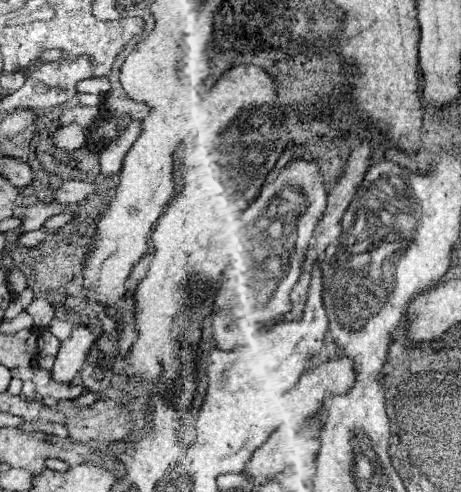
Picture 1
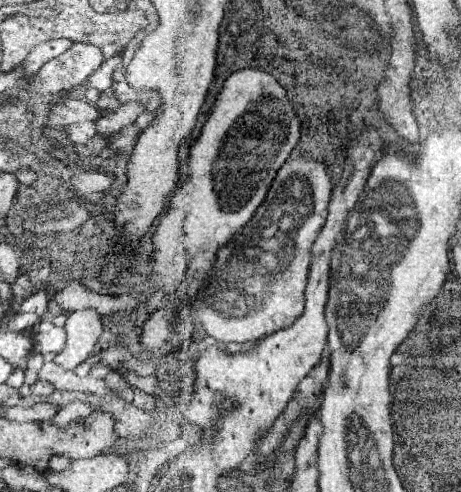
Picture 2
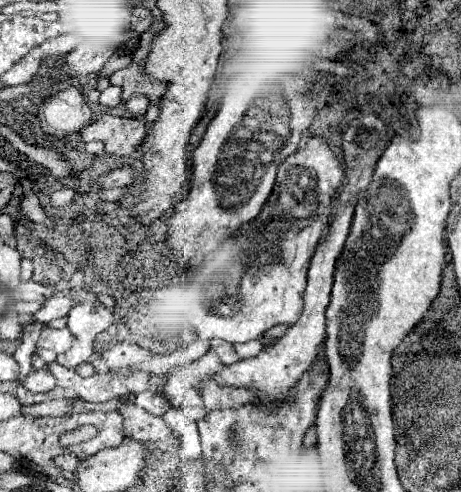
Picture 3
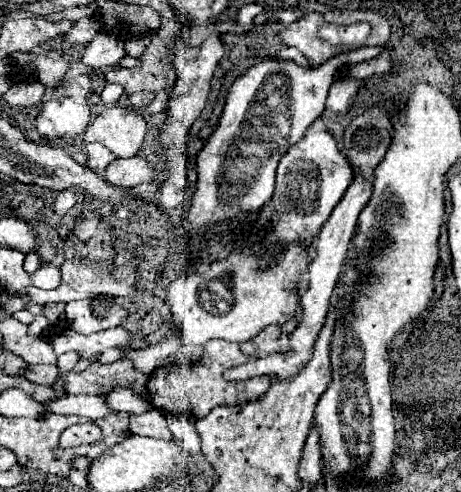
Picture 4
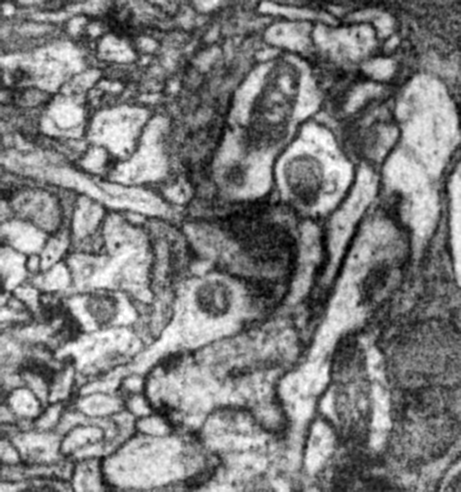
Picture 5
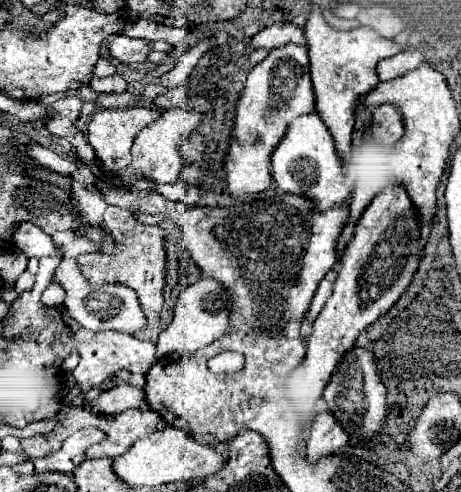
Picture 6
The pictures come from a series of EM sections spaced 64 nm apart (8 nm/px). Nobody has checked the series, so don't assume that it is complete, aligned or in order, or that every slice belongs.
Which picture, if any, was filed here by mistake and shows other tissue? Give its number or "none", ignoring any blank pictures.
none

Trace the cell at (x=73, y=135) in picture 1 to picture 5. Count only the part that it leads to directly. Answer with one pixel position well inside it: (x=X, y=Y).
(x=118, y=129)

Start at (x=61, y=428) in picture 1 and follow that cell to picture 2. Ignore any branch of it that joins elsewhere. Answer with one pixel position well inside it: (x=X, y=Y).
(x=74, y=410)

